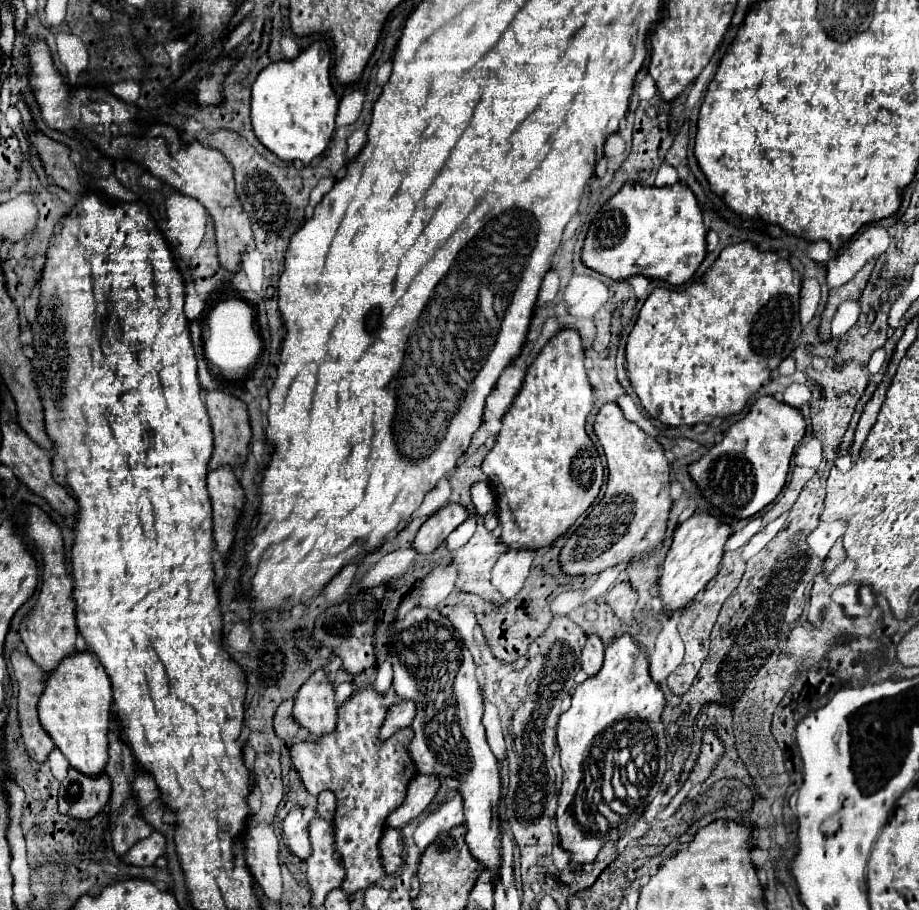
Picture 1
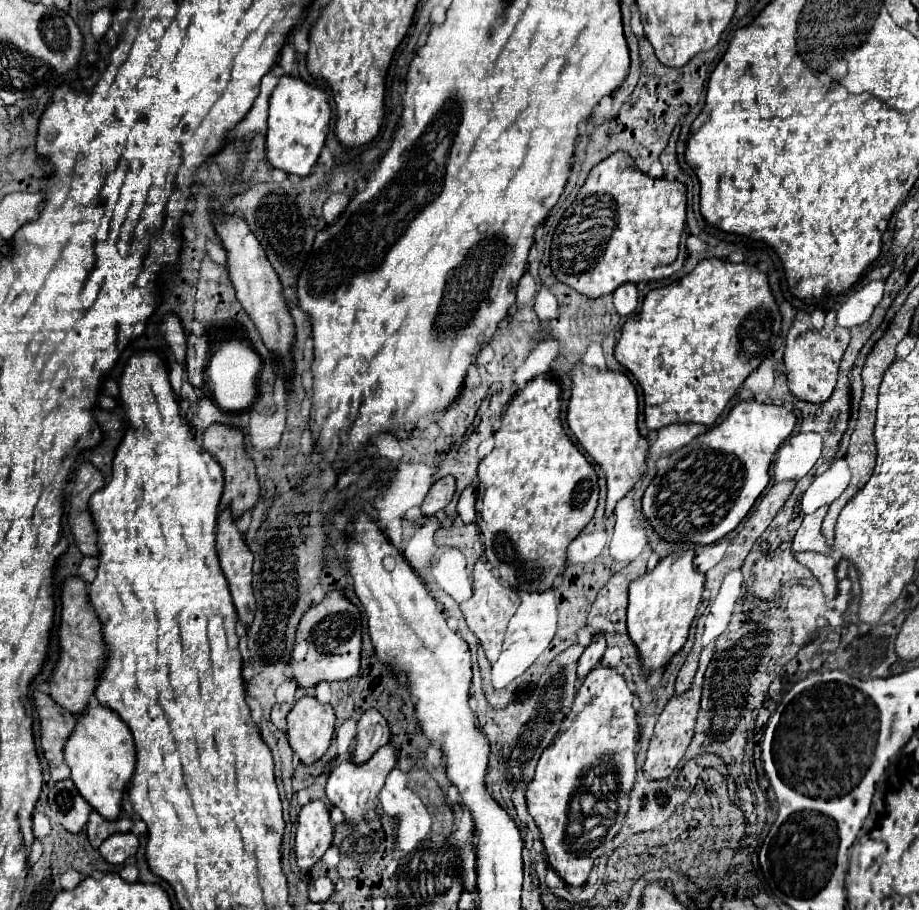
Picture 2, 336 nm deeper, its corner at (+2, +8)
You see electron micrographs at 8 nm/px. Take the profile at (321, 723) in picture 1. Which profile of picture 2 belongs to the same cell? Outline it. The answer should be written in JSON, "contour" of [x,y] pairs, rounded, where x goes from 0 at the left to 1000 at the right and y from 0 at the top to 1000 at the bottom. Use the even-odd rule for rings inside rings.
{"contour":[[[341,765],[321,771],[312,787],[312,811],[321,831],[330,840],[341,840],[358,824],[365,802],[365,782],[360,774],[349,774]]]}

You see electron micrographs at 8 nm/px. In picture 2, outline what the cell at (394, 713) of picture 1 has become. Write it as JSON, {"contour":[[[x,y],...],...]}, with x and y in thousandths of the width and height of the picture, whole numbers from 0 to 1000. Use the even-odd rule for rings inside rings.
{"contour":[[[399,780],[388,791],[388,809],[384,815],[382,835],[386,840],[397,840],[415,820],[423,818],[423,798],[412,780]]]}

